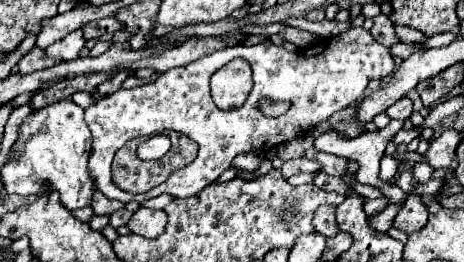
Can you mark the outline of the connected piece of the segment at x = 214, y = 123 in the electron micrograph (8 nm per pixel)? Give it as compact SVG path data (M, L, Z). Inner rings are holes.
M363 27L349 29L337 37L321 39L307 49L287 51L273 45L269 39L253 47L237 45L213 55L205 55L189 65L169 69L161 73L153 83L145 83L133 89L119 89L113 95L103 97L85 111L85 121L93 133L93 151L89 157L89 171L93 171L97 189L111 199L127 201L147 201L161 193L173 197L197 195L203 187L213 183L225 169L231 167L231 159L239 153L261 151L277 147L281 143L293 141L317 123L327 121L333 113L355 105L371 79L383 79L395 71L395 61L391 49L373 39L371 31ZM233 59L245 59L253 69L253 89L241 109L221 111L209 91L209 79L215 71L225 67ZM269 97L273 101L291 103L289 111L271 119L259 113L259 99ZM165 129L185 133L199 145L195 161L187 167L175 169L167 181L145 191L143 195L133 195L119 189L111 181L111 161L117 149L135 137L161 135ZM233 137L233 139L231 139Z

